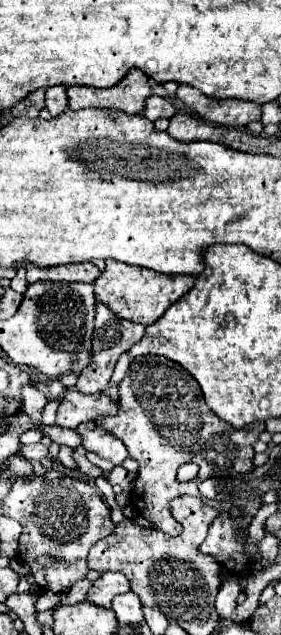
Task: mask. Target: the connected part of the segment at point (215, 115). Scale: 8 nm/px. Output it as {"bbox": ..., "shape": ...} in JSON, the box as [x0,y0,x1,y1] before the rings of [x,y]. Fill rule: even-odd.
{"bbox":[176,85,262,127],"shape":[[[180,85],[176,95],[182,103],[186,103],[204,121],[210,121],[214,125],[244,127],[250,121],[260,121],[260,117],[262,117],[262,107],[256,105],[256,103],[236,101],[236,99],[212,101],[202,91],[198,91],[190,85]]]}

